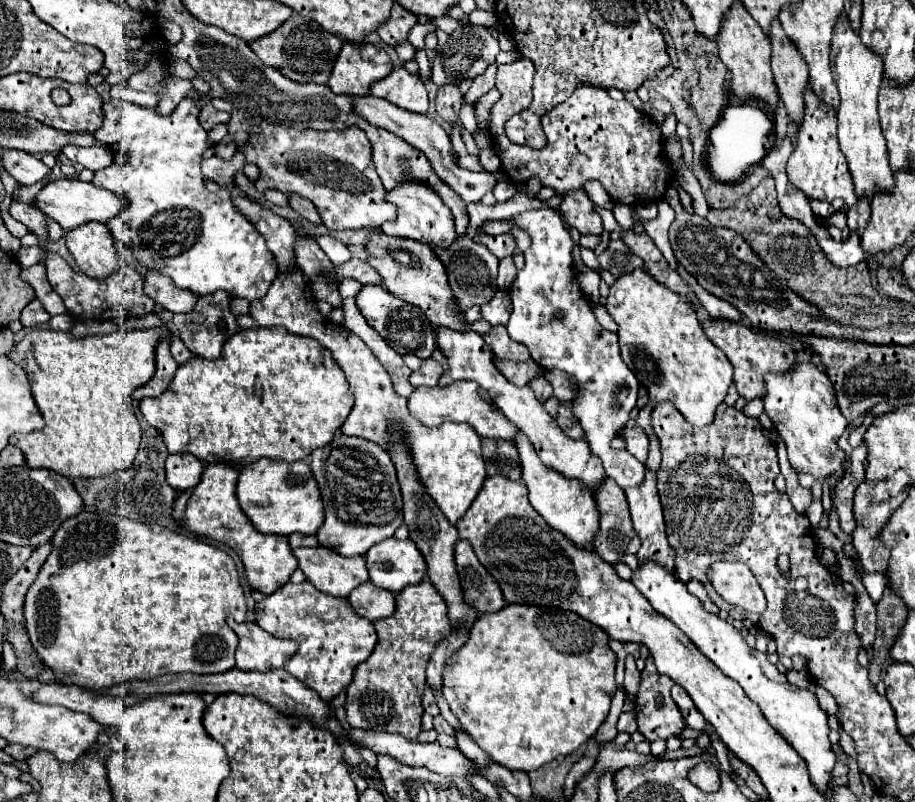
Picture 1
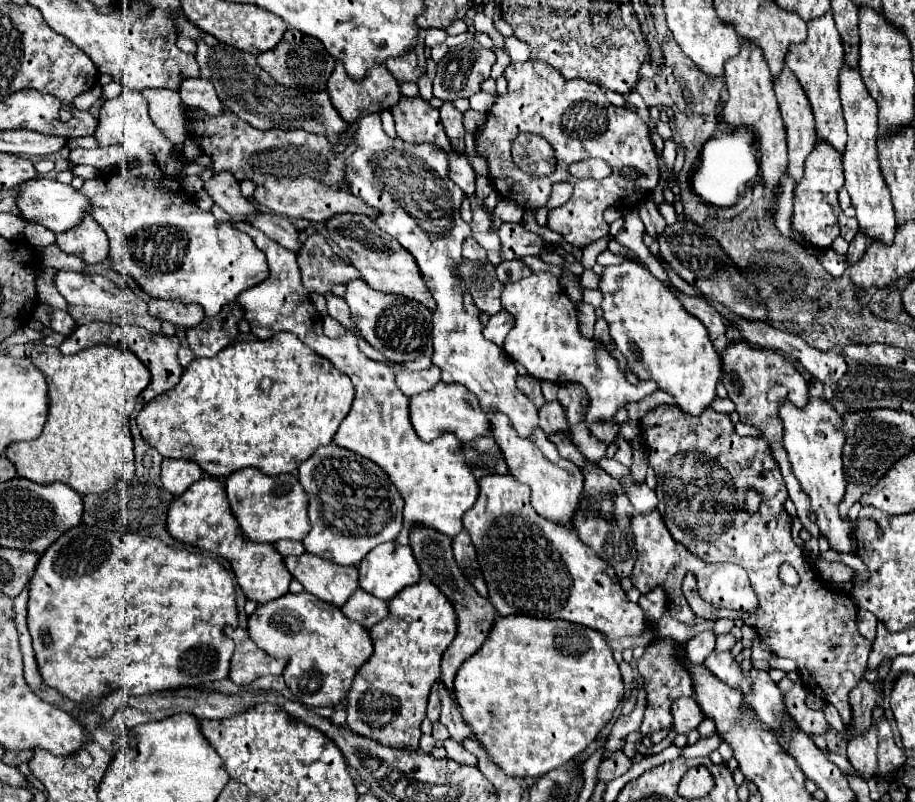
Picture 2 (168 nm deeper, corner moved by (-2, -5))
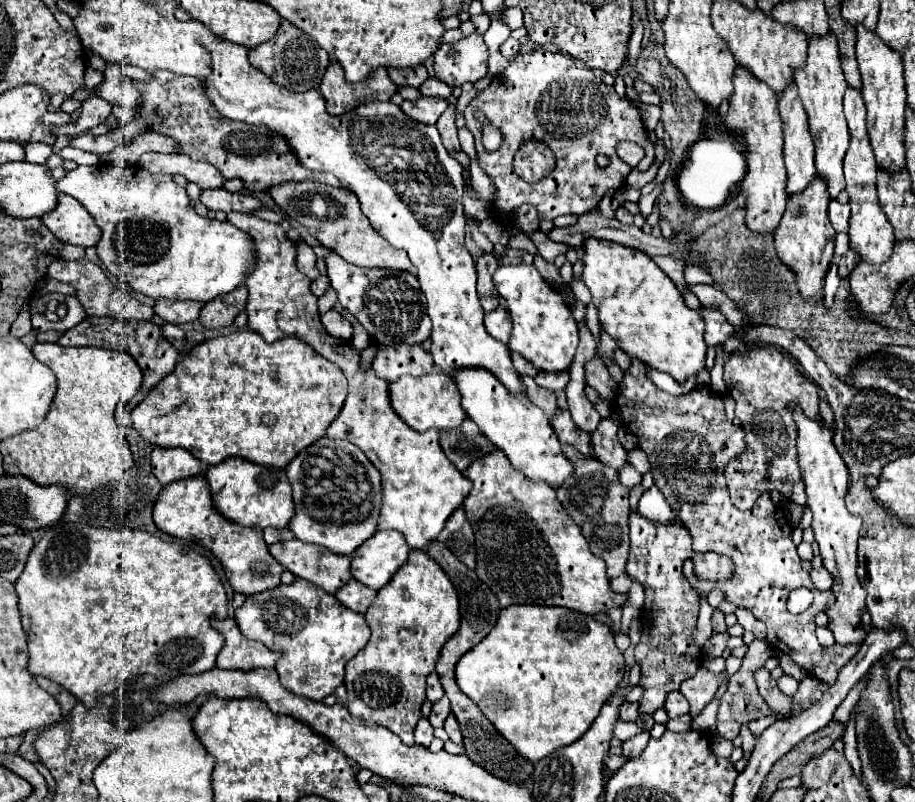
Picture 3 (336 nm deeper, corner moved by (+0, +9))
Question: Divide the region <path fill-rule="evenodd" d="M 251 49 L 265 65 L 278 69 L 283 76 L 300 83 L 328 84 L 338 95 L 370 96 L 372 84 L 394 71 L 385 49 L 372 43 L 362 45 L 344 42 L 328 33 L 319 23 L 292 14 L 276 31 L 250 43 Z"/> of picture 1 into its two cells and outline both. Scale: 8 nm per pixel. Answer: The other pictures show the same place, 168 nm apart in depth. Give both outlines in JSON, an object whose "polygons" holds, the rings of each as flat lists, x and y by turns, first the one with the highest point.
{"polygons":[[[292,14,292,17,280,25,276,31,266,37,250,43,251,49,265,65,278,69,283,76,300,83,328,84,344,40,328,33,319,23,311,19]],[[344,42,335,60,328,85,332,93,338,95,370,96,372,84,390,76,394,71,391,59,385,49,372,43,362,45]]]}

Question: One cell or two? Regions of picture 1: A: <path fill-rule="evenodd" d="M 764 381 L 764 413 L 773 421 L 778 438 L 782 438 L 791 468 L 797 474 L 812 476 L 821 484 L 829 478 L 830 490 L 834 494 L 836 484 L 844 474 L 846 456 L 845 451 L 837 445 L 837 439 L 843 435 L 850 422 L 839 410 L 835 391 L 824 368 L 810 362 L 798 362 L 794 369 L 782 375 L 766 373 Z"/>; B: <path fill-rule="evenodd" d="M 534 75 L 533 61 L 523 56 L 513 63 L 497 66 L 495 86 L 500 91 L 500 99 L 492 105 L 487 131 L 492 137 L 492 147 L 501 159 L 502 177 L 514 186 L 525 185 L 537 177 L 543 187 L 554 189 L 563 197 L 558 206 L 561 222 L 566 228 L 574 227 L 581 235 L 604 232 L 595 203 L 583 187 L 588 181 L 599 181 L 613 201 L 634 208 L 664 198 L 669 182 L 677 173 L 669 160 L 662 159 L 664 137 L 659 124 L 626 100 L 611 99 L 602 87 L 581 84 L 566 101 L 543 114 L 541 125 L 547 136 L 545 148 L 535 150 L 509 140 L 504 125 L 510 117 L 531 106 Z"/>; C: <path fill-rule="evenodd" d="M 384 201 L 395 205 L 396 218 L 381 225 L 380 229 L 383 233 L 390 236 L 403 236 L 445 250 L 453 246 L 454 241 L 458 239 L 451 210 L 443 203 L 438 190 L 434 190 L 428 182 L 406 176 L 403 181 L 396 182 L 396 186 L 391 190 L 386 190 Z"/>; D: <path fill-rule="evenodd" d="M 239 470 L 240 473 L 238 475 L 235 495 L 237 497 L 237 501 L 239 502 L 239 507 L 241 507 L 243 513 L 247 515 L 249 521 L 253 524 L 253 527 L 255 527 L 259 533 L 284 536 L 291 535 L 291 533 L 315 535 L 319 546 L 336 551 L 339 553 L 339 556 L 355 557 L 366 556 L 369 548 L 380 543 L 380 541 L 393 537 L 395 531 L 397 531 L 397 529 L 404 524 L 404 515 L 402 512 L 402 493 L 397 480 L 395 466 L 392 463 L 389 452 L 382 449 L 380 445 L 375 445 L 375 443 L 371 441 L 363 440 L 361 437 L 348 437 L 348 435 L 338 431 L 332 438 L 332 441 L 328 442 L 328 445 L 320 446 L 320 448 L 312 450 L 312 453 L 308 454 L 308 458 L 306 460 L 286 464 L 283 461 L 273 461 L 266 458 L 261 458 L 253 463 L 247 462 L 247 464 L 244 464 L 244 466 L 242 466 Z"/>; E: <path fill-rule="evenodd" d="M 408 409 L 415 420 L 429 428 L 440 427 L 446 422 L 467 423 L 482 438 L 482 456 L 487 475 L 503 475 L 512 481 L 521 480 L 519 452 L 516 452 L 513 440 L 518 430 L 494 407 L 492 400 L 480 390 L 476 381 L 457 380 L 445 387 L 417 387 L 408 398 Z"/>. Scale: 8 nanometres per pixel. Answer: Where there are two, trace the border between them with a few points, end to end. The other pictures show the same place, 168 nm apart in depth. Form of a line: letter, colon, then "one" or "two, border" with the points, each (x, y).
A: one
B: one
C: one
D: two, border (307, 459), (307, 466), (318, 487), (323, 509), (323, 520), (315, 530), (315, 534)
E: two, border (482, 438), (498, 437), (512, 439)

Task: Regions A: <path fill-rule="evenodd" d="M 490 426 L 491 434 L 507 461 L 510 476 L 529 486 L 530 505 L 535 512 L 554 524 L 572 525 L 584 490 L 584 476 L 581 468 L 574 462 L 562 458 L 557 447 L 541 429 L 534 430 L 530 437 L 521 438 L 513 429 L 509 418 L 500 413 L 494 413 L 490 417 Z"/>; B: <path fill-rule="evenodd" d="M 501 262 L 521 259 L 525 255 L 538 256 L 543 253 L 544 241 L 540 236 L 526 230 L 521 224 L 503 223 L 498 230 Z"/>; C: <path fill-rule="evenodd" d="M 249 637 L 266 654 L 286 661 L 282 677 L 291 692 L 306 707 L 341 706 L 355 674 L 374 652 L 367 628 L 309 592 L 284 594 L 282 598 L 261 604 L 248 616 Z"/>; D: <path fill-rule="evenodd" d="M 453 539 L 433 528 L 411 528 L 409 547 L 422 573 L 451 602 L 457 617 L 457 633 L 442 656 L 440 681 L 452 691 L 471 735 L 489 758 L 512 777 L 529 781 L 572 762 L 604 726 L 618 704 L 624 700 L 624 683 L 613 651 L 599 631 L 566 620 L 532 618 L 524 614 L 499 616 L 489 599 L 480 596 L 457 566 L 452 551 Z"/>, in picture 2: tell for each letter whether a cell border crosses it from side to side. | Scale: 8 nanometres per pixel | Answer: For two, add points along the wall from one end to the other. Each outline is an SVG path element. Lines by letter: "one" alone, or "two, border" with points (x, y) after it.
A: one
B: one
C: one
D: two, border (499, 616), (492, 623), (481, 645), (456, 671), (452, 690)

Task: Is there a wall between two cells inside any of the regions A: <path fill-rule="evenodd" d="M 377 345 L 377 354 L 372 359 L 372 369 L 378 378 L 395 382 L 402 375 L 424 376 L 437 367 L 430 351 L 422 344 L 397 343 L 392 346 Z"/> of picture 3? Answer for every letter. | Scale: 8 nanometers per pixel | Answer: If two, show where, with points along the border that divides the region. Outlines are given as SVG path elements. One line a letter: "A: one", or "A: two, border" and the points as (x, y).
A: one

